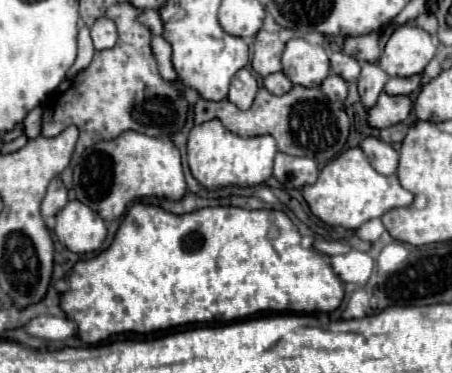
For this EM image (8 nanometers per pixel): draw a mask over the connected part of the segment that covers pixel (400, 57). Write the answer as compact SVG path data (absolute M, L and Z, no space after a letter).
M404 24L392 32L378 64L388 76L414 76L426 68L434 52L436 44L426 30Z

